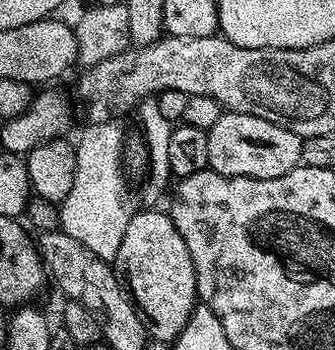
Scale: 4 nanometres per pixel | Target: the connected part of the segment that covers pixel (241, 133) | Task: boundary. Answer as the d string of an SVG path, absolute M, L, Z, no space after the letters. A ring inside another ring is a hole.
M225 111L217 123L207 130L209 139L209 168L226 177L252 177L253 179L273 179L293 171L301 162L303 138L285 127L277 127L277 123L269 123L269 119L261 119L257 115L245 115Z

